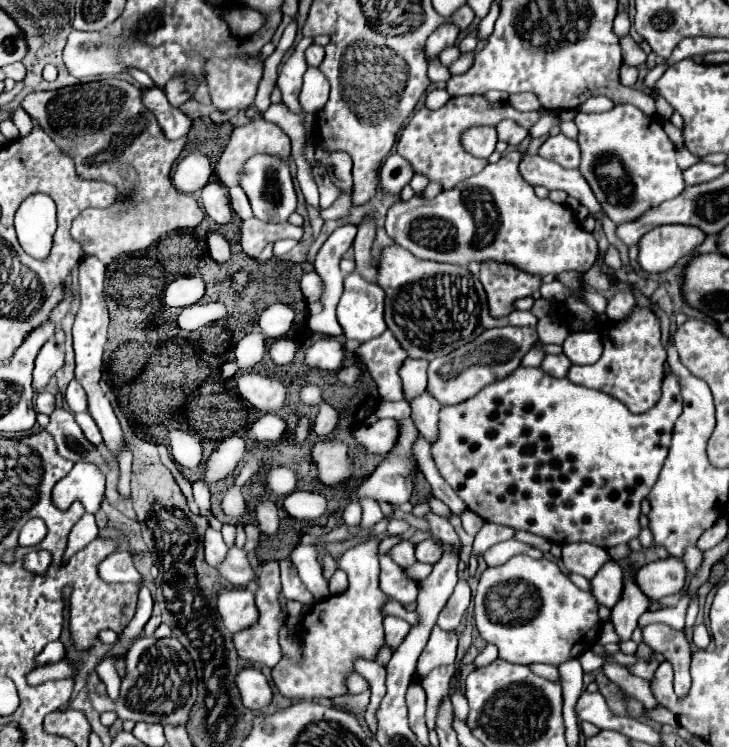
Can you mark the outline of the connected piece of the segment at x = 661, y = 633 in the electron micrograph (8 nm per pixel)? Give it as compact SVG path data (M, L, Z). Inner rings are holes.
M656 624L642 628L644 642L656 652L662 652L666 660L674 666L674 690L678 696L686 696L690 690L690 642L682 630L674 630L668 624Z

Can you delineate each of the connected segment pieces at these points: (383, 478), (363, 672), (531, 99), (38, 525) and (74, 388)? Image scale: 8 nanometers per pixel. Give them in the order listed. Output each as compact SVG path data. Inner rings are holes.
M410 418L400 422L400 440L396 440L394 448L386 454L374 474L358 488L358 496L370 496L374 500L384 500L390 504L404 504L410 500L414 486L408 488L408 476L412 472L412 482L416 474L416 460L412 454L412 446L418 440L416 426Z
M358 658L356 664L354 664L356 672L360 676L364 676L370 684L370 690L372 690L372 696L370 696L370 704L366 708L366 724L370 726L370 730L376 730L376 718L374 718L374 712L376 712L376 706L380 704L380 700L384 698L386 694L386 684L384 684L384 668L376 662L370 662L370 660L364 660L364 658Z
M522 92L522 94L510 96L508 102L510 102L516 110L520 110L520 112L530 112L530 110L540 110L540 108L542 108L540 100L536 100L536 96L532 96L532 92L526 92L526 94Z
M30 518L21 528L19 546L35 546L40 543L47 533L47 527L40 518Z
M72 380L68 384L68 390L66 390L66 402L70 406L72 412L88 412L88 400L86 400L86 392L84 388Z

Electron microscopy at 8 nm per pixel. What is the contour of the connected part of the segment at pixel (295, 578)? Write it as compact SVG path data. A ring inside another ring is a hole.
M280 560L280 570L282 570L282 592L288 600L296 602L310 602L314 600L312 594L306 589L301 582L296 568L290 564L290 560Z

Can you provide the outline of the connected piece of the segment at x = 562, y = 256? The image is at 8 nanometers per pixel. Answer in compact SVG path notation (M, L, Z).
M512 150L506 152L496 164L488 164L480 174L462 180L452 190L440 192L434 200L420 200L414 196L408 202L396 202L386 216L386 232L388 236L398 242L402 248L410 250L414 256L434 262L448 262L466 266L470 260L484 262L484 260L498 260L498 262L510 262L518 268L532 272L532 274L560 274L564 270L576 270L576 272L588 272L594 264L594 252L596 240L592 234L584 232L576 214L564 204L556 204L550 198L538 198L532 190L532 186L520 176L520 160L522 152Z

